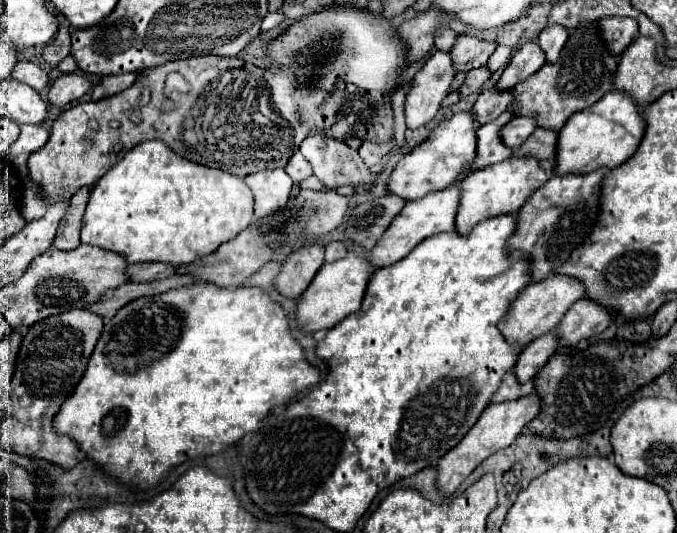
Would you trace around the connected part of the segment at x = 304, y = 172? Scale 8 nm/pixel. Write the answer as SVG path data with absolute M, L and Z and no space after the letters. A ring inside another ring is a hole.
M297 151L297 153L293 153L293 157L289 159L285 171L291 175L293 181L303 181L303 179L307 179L307 177L311 175L311 165L309 165L307 159Z

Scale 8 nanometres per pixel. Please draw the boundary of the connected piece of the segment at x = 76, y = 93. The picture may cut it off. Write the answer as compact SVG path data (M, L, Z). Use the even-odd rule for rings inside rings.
M61 75L49 91L49 101L55 107L65 107L69 101L75 101L79 97L83 97L87 91L91 89L91 81L85 75Z

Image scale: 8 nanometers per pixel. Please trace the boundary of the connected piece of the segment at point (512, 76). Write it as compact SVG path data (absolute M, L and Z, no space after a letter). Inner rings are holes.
M529 41L513 55L513 59L505 67L497 87L499 89L513 89L517 83L521 83L527 77L531 77L533 73L537 73L543 65L545 65L543 49L535 41Z

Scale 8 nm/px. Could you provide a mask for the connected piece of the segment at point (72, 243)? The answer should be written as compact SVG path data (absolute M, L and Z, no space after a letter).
M83 187L71 197L71 205L67 209L67 217L63 217L61 229L59 229L59 233L55 235L55 241L53 241L53 245L57 249L71 251L81 243L79 231L81 231L81 225L83 225L83 215L85 215L85 207L89 203L91 191L93 191L93 187Z

